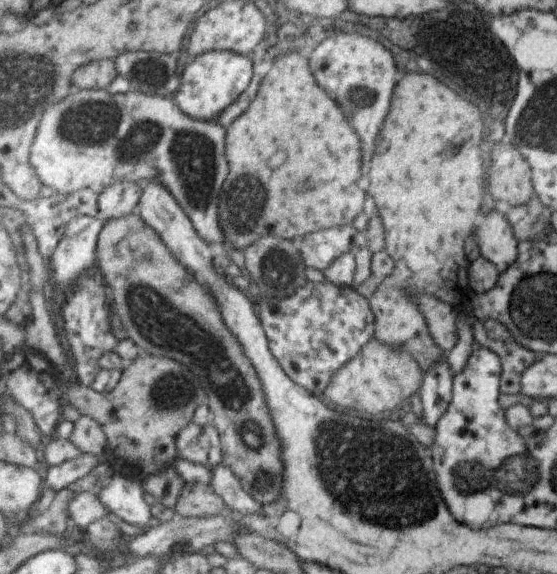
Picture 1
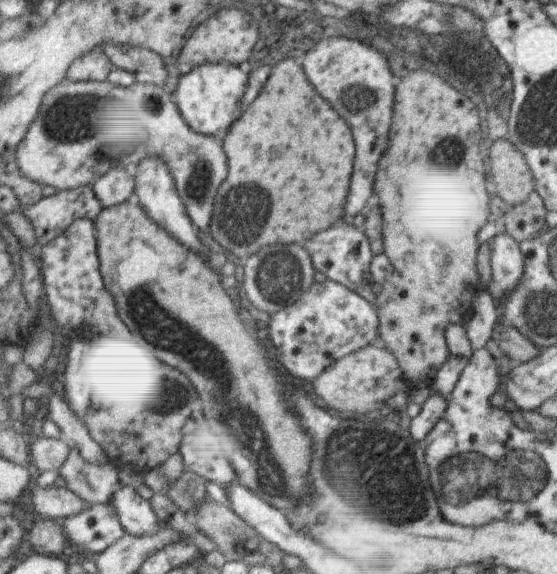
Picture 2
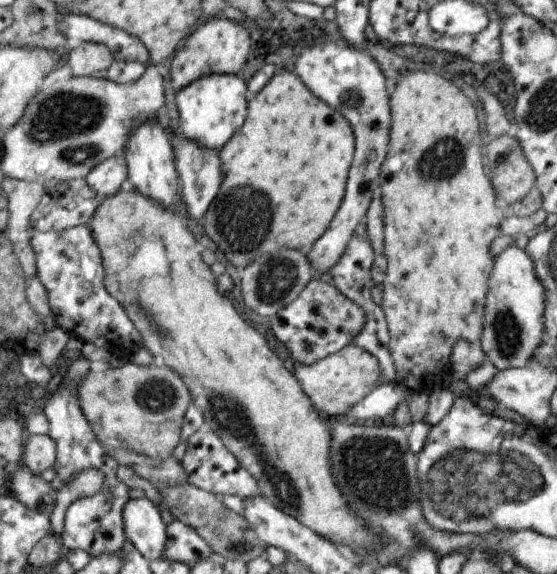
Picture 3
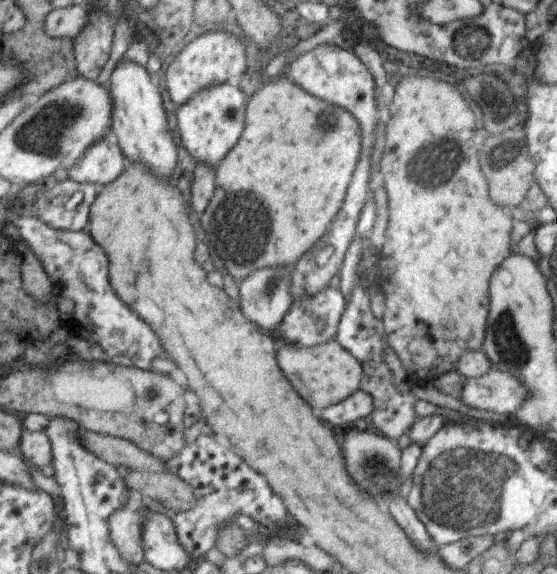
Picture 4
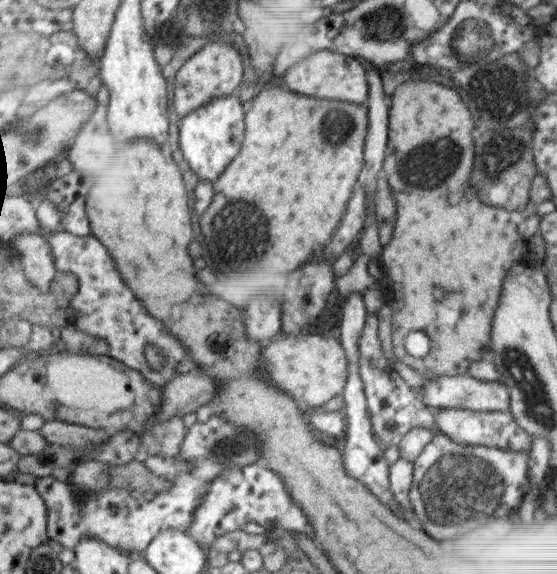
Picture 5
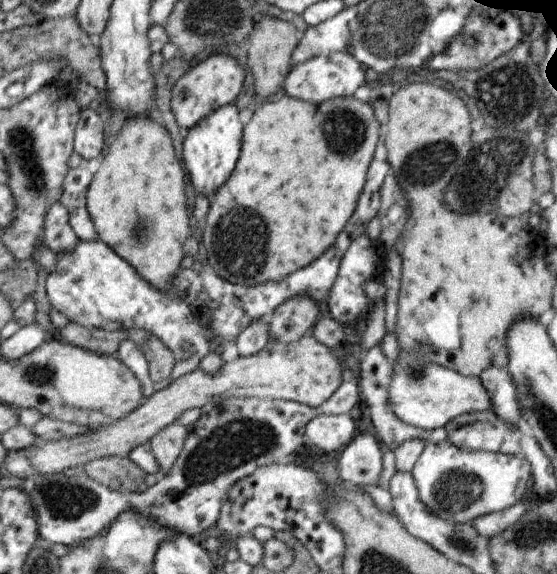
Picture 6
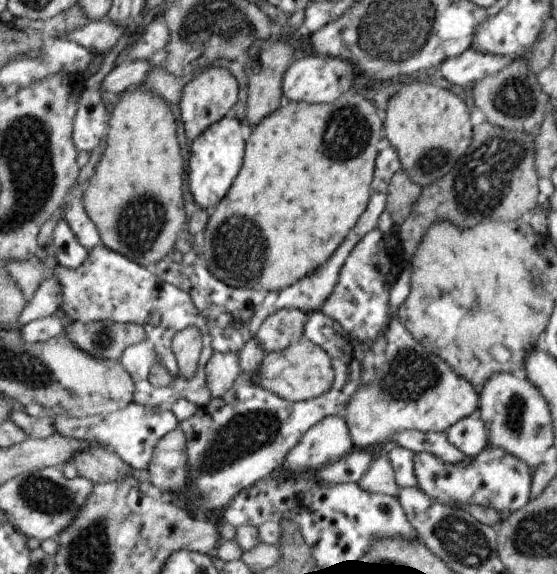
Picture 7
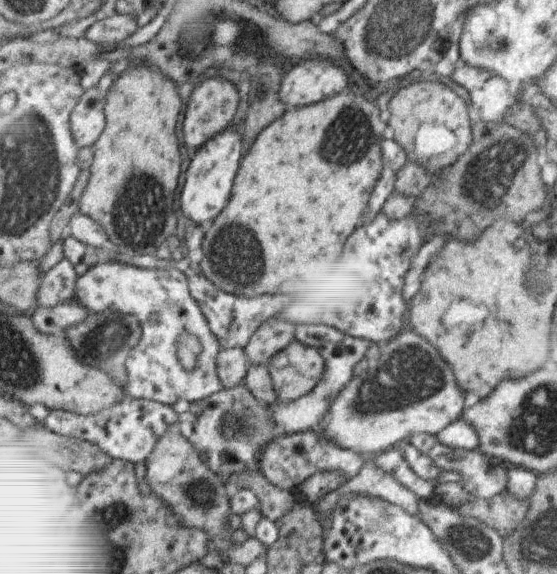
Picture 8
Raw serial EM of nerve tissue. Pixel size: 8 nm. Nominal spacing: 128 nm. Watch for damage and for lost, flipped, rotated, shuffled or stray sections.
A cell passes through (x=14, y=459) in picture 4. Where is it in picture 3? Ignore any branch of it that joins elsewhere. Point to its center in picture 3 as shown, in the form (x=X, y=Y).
(x=38, y=494)

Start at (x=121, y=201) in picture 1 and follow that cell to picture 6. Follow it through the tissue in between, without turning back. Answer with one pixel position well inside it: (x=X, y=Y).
(x=89, y=133)

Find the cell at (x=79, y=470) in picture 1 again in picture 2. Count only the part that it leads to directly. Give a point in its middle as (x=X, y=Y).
(x=73, y=429)

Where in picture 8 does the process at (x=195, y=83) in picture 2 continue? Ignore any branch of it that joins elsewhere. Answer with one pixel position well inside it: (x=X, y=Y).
(x=207, y=190)

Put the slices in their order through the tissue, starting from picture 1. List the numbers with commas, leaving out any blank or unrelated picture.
1, 2, 3, 4, 5, 6, 7, 8

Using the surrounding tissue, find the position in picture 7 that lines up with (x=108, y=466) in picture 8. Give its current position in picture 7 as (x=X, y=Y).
(x=108, y=466)

